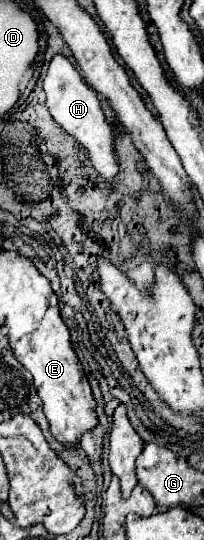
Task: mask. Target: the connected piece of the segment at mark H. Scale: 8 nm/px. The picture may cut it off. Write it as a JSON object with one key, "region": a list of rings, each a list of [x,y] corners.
{"region":[[[57,54],[51,60],[49,72],[43,80],[43,90],[47,94],[47,108],[53,120],[87,150],[87,158],[93,170],[101,174],[105,180],[113,180],[119,174],[119,160],[115,154],[115,136],[113,136],[113,126],[107,122],[101,110],[97,92],[85,84],[85,80],[75,70],[75,66],[61,54]]]}

